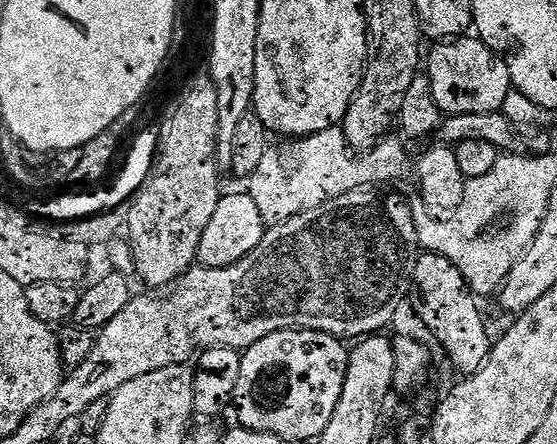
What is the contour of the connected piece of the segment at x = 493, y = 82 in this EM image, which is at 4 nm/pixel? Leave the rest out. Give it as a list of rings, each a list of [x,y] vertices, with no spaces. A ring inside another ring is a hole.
[[[464,35],[458,39],[452,39],[445,41],[434,46],[435,50],[431,54],[426,54],[425,57],[425,76],[431,81],[433,87],[433,99],[437,99],[437,107],[445,115],[477,115],[478,113],[498,113],[503,108],[505,103],[505,95],[509,95],[513,92],[513,86],[511,83],[511,76],[509,75],[509,67],[503,62],[502,57],[497,53],[491,52],[491,49],[485,44],[484,41],[479,40],[475,35]]]

